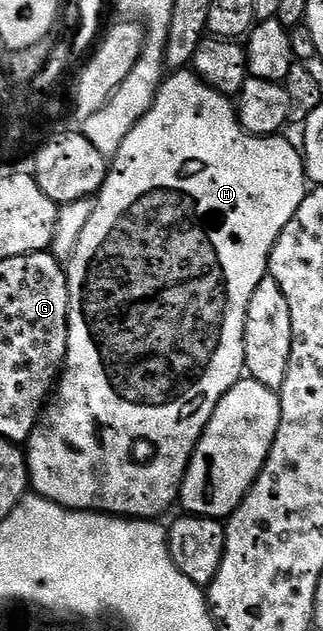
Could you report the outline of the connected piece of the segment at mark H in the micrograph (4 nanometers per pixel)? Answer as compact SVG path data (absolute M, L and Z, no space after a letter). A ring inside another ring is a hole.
M192 69L170 73L161 83L153 101L153 107L131 128L127 140L112 155L109 175L100 194L96 195L97 207L79 236L79 244L67 262L69 275L69 339L65 369L59 385L37 423L27 443L29 480L32 489L40 497L51 500L66 510L100 512L110 516L134 520L157 520L172 508L181 493L181 482L193 450L203 436L219 400L240 382L245 369L245 321L247 308L255 288L269 274L269 254L276 244L281 230L295 216L299 204L307 193L305 160L285 136L258 136L249 134L237 118L237 107L225 95L203 84Z

